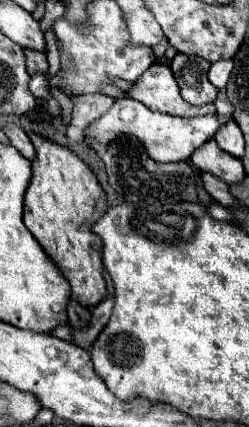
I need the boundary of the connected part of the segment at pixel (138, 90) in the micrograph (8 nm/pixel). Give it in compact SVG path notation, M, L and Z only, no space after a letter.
M153 63L131 87L129 97L141 101L151 111L177 115L177 117L199 117L199 115L213 115L215 105L201 105L193 107L183 101L179 95L179 87L171 75L171 69L161 63Z

